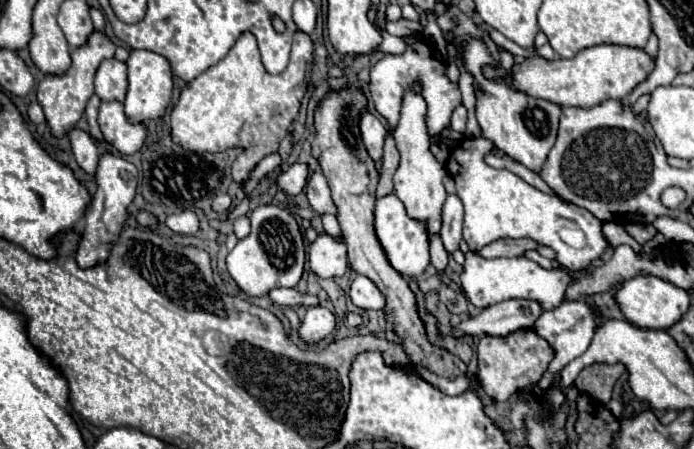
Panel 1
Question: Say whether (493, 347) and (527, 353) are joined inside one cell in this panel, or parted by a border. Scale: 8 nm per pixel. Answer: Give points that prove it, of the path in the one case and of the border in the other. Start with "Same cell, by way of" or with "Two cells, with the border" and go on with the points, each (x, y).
Same cell, by way of (523, 360)

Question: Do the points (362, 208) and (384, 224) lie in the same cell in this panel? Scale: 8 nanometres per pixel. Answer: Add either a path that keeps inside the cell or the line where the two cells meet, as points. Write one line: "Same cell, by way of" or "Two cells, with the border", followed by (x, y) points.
Two cells, with the border (378, 199), (374, 209), (374, 225), (377, 238), (381, 246), (383, 246), (391, 266), (408, 278)

